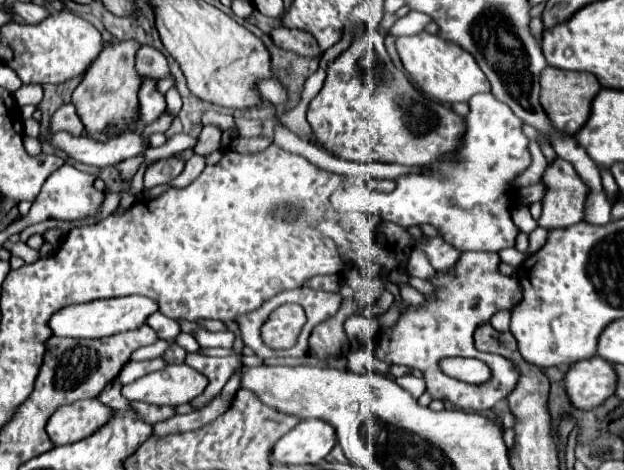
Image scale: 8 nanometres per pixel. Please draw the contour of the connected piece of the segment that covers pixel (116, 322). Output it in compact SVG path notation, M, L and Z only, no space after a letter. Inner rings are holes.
M132 295L132 297L116 297L116 299L100 299L100 301L90 301L84 305L70 305L64 307L62 311L58 311L52 319L50 319L50 327L54 331L54 335L60 337L86 337L86 339L100 339L100 337L110 337L116 333L124 333L124 331L132 331L138 329L146 323L146 319L152 315L152 311L156 313L156 303L148 297L140 297L140 295Z

